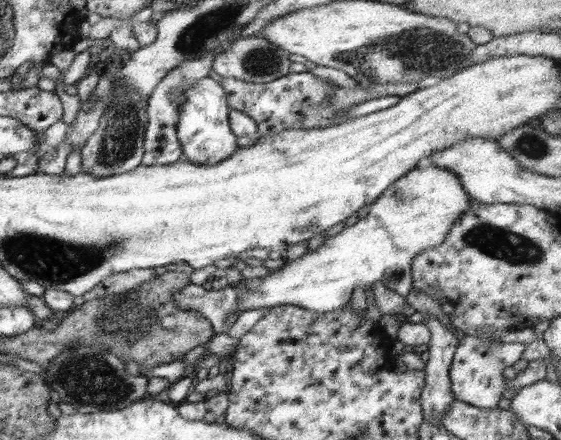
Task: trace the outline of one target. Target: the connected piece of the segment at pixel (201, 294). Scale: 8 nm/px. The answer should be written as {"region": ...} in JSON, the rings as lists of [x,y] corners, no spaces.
{"region":[[[190,283],[174,294],[175,306],[181,310],[199,311],[213,325],[215,334],[224,334],[229,330],[226,318],[235,313],[239,315],[239,295],[244,292],[240,286],[227,286],[220,290],[204,289],[200,285]]]}

